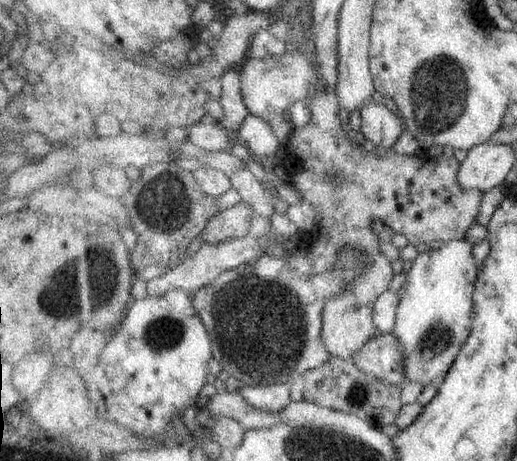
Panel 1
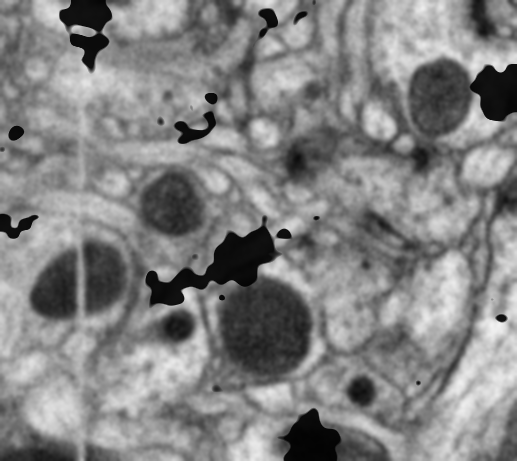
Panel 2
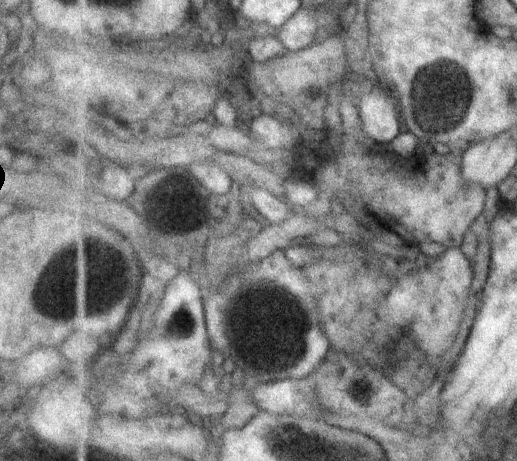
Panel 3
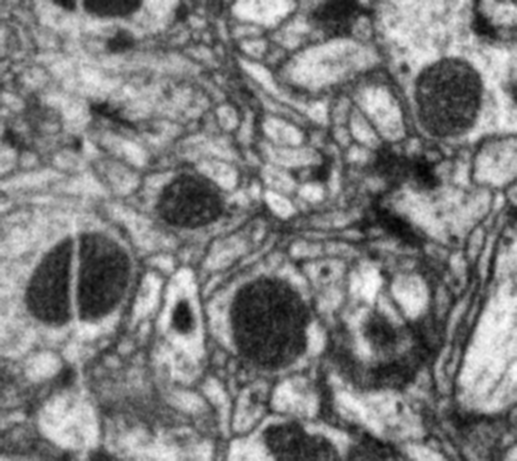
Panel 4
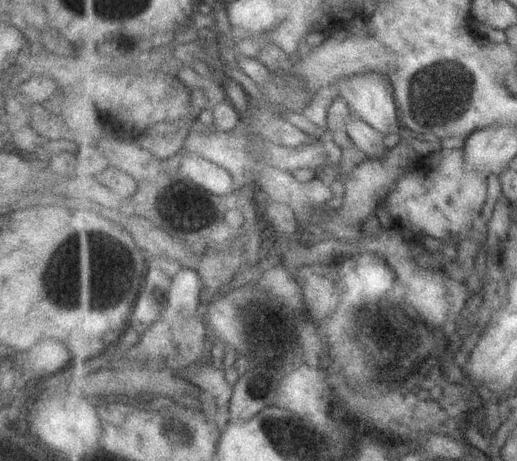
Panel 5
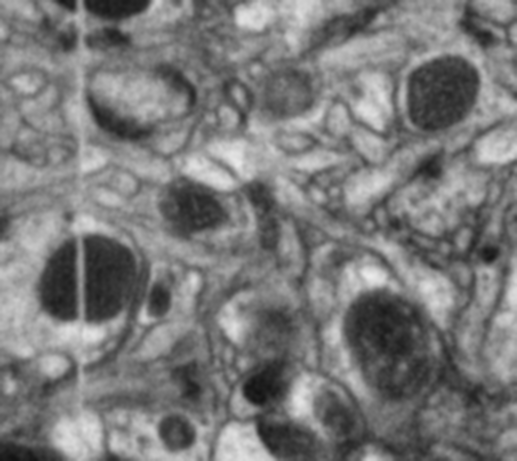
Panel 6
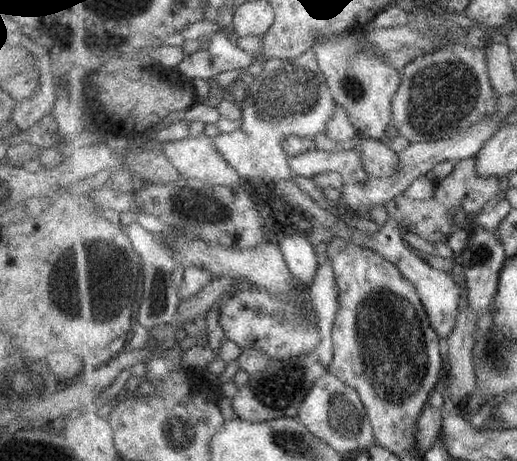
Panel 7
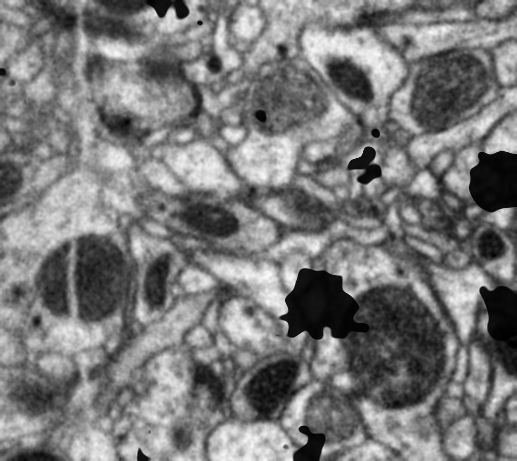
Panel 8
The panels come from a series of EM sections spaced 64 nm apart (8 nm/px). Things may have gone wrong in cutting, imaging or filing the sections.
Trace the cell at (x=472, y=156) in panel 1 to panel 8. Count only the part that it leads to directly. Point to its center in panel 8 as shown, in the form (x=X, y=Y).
(x=515, y=134)

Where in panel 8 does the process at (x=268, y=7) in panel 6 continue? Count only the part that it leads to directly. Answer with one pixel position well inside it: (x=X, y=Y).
(x=246, y=23)

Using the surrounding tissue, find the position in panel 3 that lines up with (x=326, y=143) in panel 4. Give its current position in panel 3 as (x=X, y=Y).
(x=320, y=143)

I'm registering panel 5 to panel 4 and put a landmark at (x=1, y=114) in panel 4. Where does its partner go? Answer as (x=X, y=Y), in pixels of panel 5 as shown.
(x=5, y=121)

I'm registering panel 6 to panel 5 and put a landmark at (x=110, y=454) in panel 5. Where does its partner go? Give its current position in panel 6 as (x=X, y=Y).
(x=113, y=457)

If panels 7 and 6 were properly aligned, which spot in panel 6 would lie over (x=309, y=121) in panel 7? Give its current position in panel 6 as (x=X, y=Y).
(x=312, y=122)

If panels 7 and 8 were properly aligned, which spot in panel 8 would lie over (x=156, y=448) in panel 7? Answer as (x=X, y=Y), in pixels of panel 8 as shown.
(x=160, y=451)

